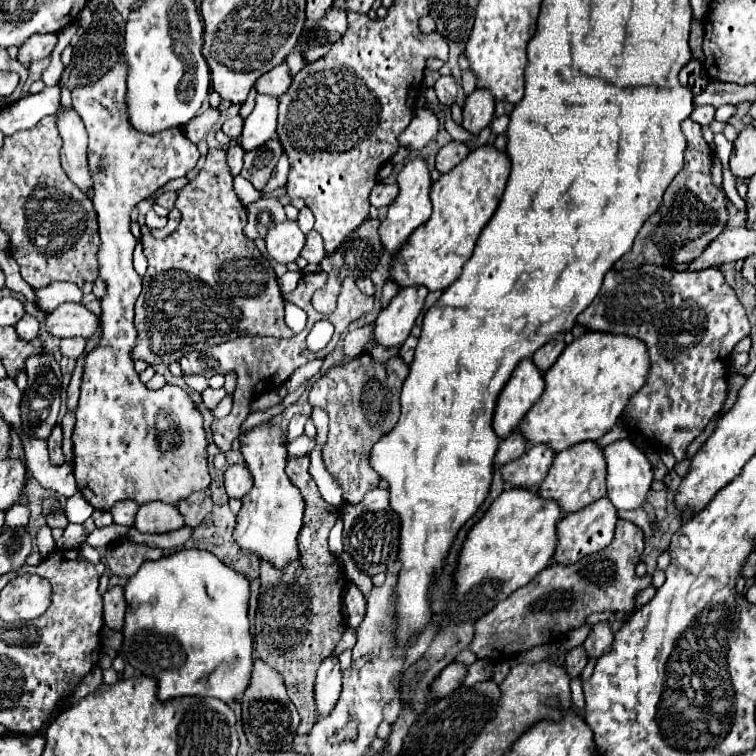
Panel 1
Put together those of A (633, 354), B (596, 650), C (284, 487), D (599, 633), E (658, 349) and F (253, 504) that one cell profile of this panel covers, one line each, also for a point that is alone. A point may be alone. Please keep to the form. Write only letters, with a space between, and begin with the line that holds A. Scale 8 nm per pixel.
A
B D
C F
E

